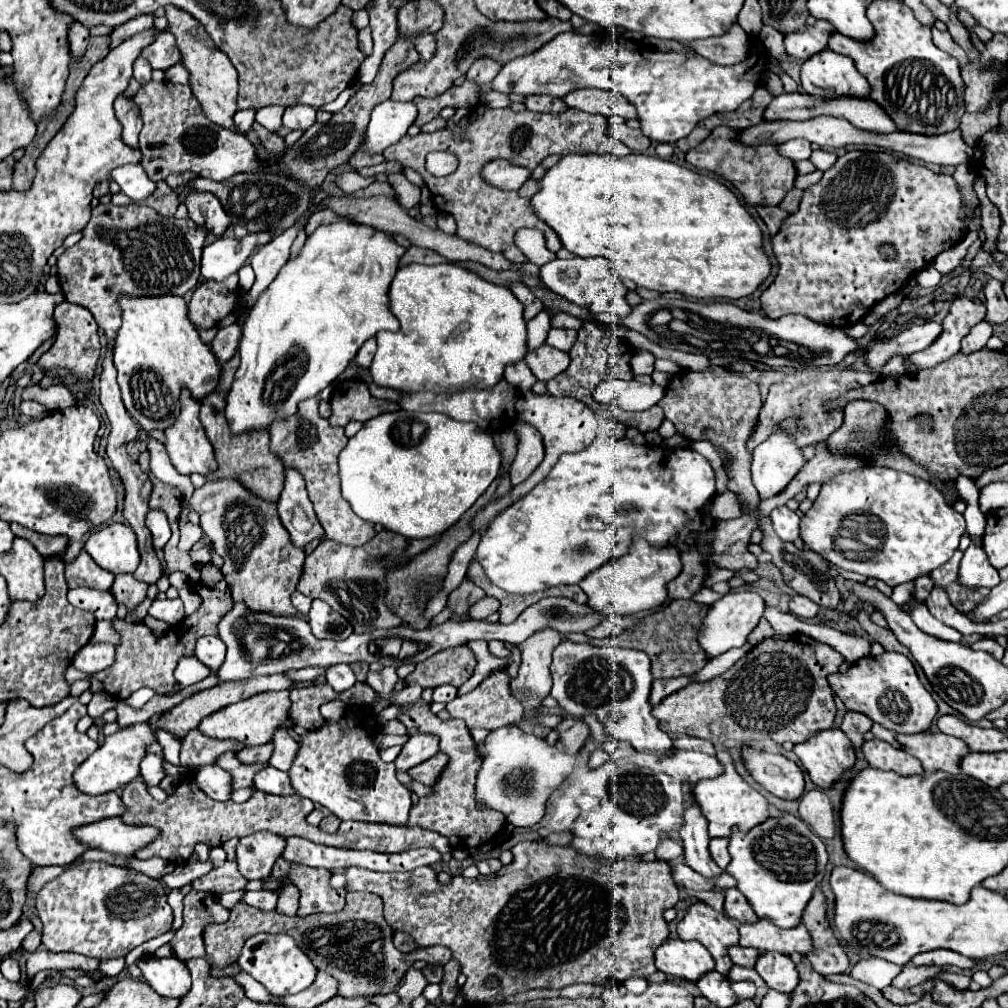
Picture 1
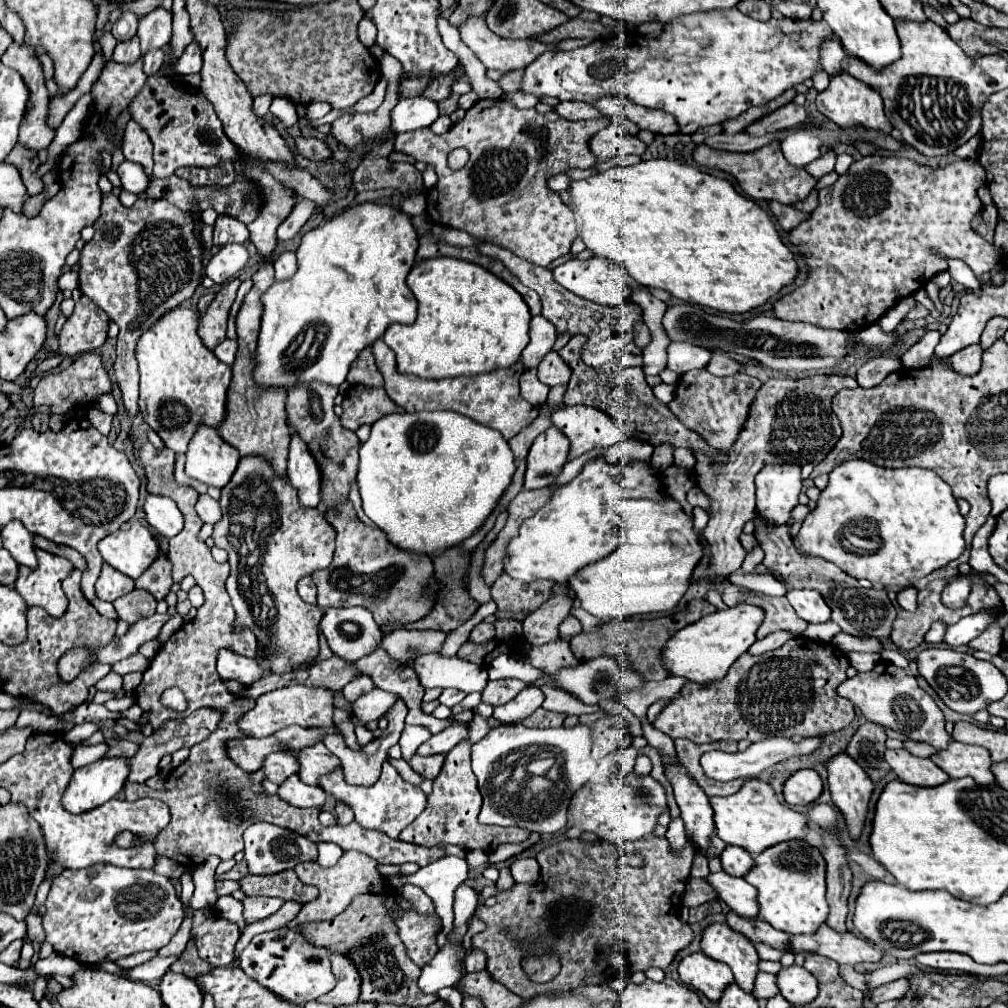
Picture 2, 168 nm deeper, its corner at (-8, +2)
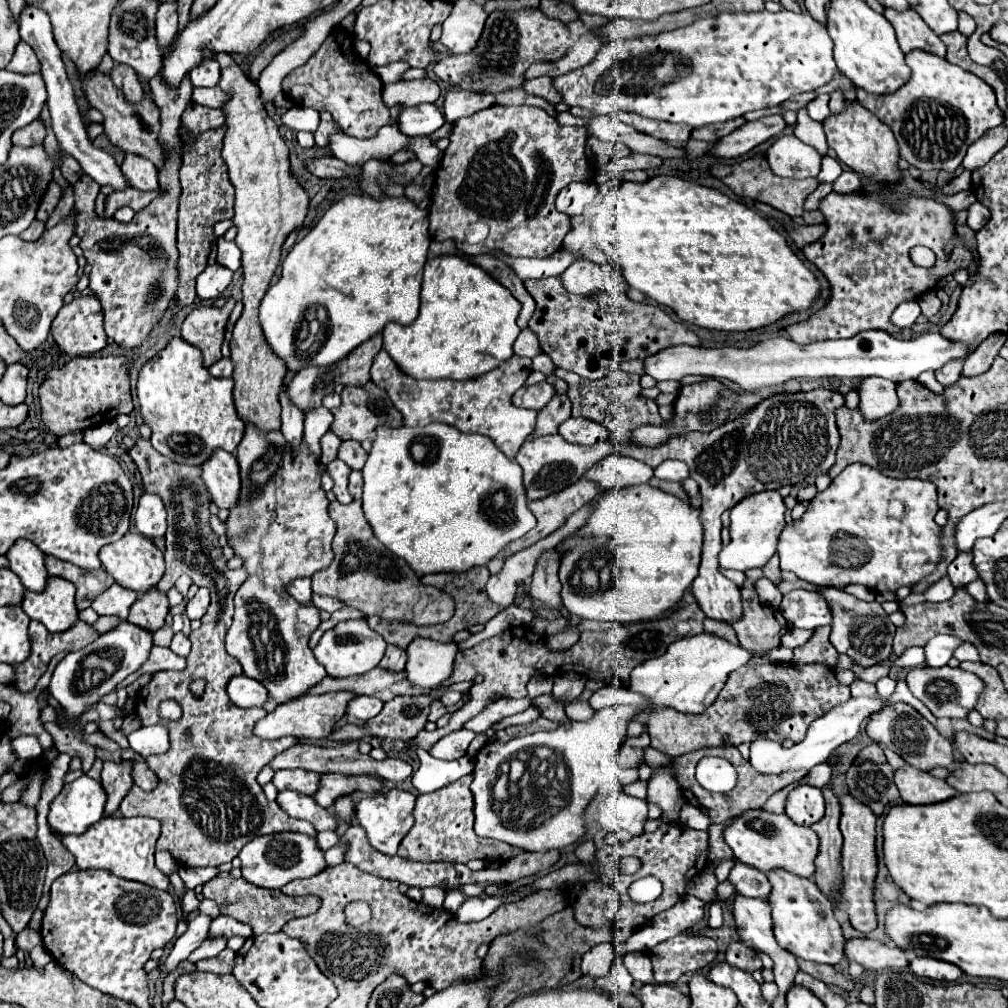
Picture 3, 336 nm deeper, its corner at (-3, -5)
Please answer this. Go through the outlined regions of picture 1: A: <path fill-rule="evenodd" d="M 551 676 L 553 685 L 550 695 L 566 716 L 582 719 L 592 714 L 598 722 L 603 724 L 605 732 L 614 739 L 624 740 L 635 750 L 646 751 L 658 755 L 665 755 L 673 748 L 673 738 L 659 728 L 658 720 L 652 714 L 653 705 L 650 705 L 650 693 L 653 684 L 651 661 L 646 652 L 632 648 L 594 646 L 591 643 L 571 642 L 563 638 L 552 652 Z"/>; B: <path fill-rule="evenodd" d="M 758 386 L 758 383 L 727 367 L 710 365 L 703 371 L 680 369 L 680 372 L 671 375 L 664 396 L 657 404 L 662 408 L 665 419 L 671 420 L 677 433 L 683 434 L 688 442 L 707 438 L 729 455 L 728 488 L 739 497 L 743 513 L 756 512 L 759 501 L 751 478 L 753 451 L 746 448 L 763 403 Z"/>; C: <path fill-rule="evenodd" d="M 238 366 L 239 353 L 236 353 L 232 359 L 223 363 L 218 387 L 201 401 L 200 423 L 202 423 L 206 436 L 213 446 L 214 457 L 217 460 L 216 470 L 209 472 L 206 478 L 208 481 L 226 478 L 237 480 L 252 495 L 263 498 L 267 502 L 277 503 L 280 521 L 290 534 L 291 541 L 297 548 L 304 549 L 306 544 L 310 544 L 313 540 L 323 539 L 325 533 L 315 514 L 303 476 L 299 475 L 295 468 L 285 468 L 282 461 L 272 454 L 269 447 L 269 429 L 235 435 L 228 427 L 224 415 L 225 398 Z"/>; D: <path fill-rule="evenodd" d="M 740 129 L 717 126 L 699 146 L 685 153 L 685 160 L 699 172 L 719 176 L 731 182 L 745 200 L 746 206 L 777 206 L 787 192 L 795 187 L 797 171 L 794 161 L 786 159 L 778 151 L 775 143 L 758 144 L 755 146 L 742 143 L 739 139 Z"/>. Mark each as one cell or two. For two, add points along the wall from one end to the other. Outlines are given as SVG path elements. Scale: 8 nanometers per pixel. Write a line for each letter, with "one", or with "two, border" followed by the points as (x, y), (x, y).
A: one
B: one
C: two, border (285, 468), (282, 489), (277, 502)
D: one

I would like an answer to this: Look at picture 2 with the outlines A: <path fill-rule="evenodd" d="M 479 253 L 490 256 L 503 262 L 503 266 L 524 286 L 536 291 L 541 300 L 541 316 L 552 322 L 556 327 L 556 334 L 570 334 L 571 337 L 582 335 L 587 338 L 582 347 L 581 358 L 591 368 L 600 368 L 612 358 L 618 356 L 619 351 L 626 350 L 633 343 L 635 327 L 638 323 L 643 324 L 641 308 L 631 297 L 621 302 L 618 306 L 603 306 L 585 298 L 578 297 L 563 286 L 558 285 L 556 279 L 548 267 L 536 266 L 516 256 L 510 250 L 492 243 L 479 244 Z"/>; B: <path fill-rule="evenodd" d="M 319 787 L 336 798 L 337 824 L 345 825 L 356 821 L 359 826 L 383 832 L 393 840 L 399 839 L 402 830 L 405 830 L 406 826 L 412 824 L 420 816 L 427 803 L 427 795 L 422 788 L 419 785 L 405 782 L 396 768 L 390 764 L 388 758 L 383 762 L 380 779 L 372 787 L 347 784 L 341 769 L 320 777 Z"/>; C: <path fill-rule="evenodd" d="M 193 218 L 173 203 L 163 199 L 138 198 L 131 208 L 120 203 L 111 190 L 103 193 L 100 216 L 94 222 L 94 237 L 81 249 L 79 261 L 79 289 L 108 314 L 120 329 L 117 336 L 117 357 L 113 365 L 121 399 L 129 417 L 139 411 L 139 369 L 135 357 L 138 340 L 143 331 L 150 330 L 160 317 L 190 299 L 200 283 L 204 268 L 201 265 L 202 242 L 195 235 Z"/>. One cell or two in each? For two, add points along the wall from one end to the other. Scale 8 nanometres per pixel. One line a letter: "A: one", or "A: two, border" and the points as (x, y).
A: one
B: two, border (337, 801), (343, 801), (351, 809), (355, 820)
C: one

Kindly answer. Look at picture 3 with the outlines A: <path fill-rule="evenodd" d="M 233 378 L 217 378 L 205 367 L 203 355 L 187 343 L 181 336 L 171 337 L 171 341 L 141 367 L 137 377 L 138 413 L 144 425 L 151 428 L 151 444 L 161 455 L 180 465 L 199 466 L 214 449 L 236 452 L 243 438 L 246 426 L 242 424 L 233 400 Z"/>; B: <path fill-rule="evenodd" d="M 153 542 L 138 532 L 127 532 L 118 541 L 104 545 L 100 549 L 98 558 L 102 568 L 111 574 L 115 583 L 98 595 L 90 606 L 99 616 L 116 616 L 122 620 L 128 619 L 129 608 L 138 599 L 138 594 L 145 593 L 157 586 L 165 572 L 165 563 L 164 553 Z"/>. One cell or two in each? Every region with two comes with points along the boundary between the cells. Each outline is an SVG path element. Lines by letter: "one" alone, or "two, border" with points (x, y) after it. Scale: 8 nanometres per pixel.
A: one
B: two, border (115, 583), (132, 589), (137, 594)

